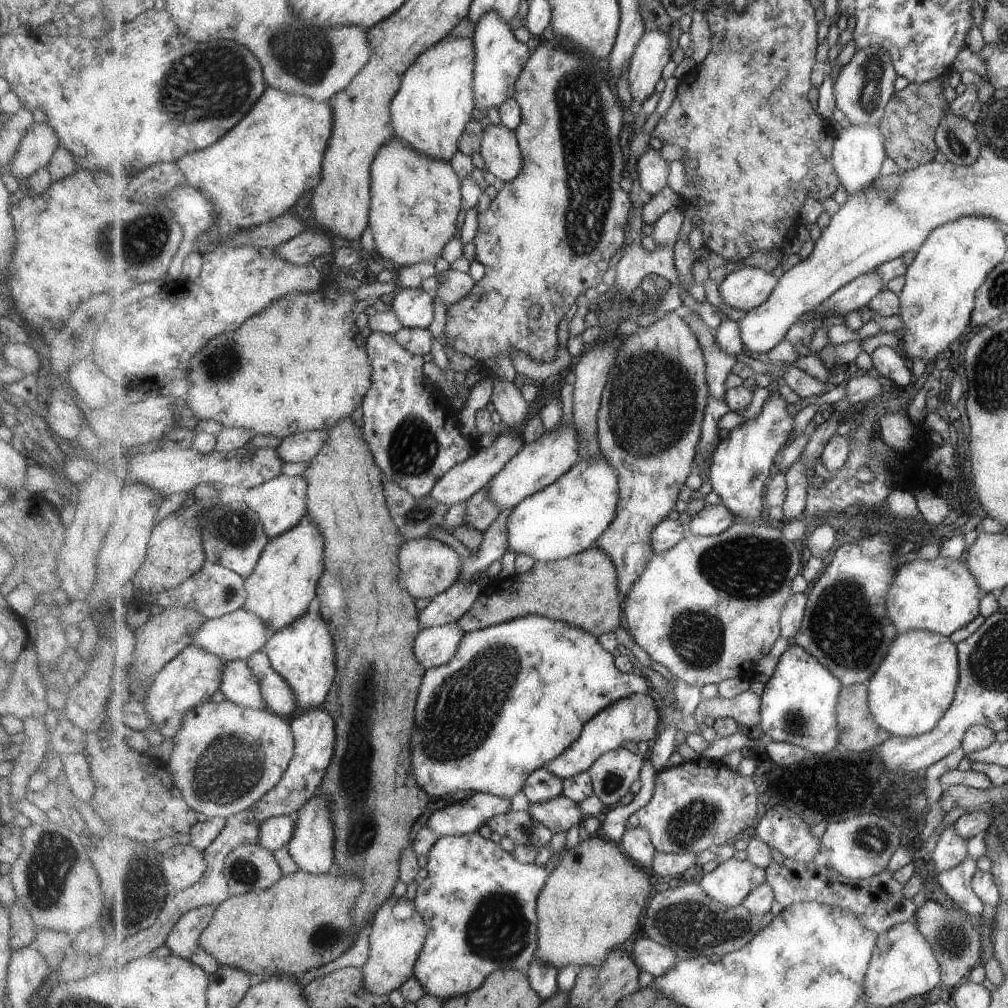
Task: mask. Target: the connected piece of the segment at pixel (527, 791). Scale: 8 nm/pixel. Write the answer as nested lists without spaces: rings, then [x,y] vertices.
[[[547,767],[539,768],[527,777],[526,786],[523,788],[523,794],[530,804],[539,804],[539,802],[549,802],[553,798],[562,796],[564,790],[564,780],[557,774],[553,774]]]

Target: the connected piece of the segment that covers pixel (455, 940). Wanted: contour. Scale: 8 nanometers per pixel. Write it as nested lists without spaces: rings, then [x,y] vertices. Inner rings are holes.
[[[478,832],[440,837],[439,841],[435,842],[435,846],[427,852],[426,857],[428,859],[426,865],[428,875],[425,879],[419,880],[416,897],[414,898],[415,910],[423,916],[423,922],[425,922],[427,926],[426,942],[423,944],[422,954],[419,954],[419,961],[415,964],[415,978],[423,984],[425,992],[445,1002],[451,998],[471,994],[471,992],[478,990],[483,986],[483,982],[486,982],[487,978],[497,970],[511,969],[527,973],[529,966],[536,960],[535,954],[538,954],[539,949],[538,899],[539,894],[542,893],[547,883],[547,876],[549,876],[547,868],[545,868],[545,866],[537,866],[537,864],[523,864],[519,862],[517,856],[515,856],[512,851],[507,852],[507,850],[503,850],[501,844],[495,843],[493,840],[489,840],[489,838],[483,838]]]

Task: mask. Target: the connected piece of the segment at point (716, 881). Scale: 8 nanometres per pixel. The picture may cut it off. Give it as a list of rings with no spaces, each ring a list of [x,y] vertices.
[[[731,857],[713,872],[703,875],[701,887],[716,901],[725,906],[744,902],[753,890],[766,882],[766,870],[755,866],[749,859]]]

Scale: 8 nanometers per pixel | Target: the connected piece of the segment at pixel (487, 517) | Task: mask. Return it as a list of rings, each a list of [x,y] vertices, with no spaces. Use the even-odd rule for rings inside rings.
[[[487,485],[466,501],[464,522],[467,526],[483,532],[484,535],[499,518],[499,514],[499,506],[495,506],[495,502],[491,502],[489,498],[489,485]]]

